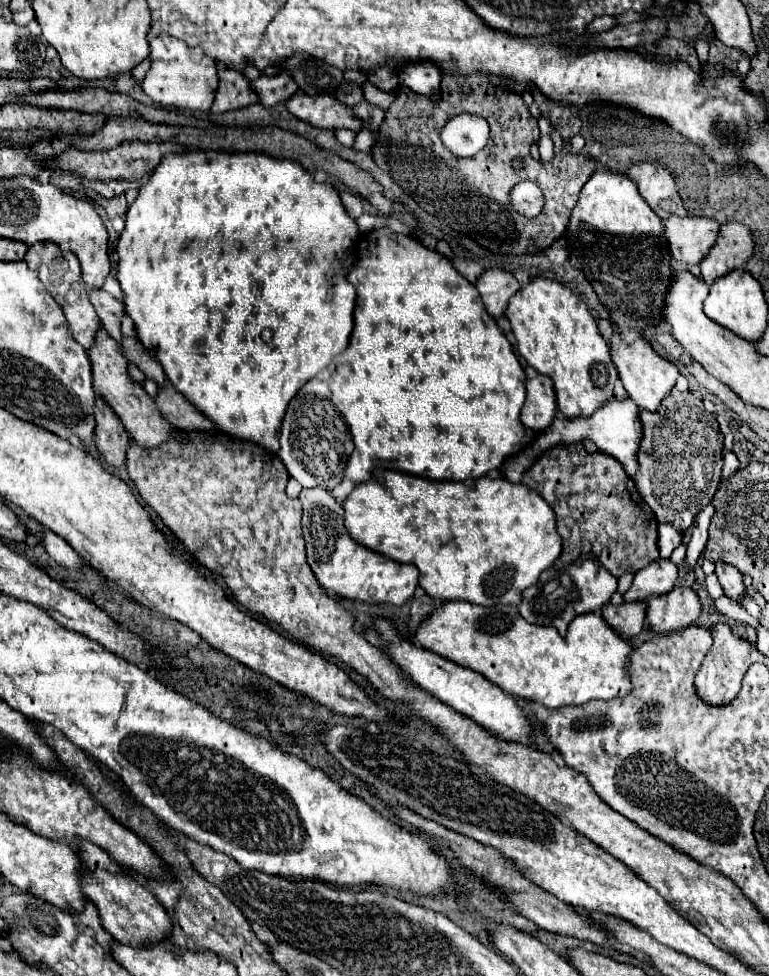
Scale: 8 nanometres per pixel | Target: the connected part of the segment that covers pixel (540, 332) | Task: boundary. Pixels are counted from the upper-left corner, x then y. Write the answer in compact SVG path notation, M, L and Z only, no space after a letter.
M532 278L526 288L520 288L510 298L506 318L512 324L520 356L540 374L552 378L558 410L566 418L588 418L614 398L618 372L612 364L608 344L600 336L596 318L588 306L570 288L552 278Z

